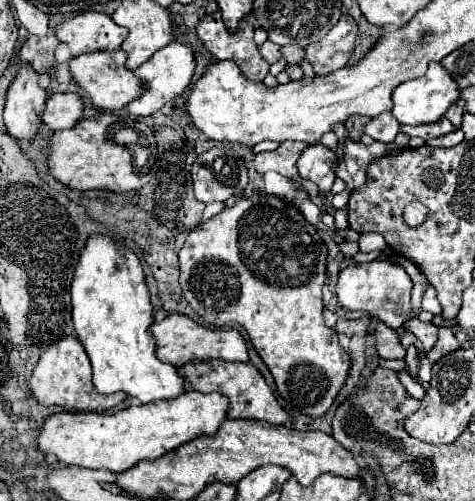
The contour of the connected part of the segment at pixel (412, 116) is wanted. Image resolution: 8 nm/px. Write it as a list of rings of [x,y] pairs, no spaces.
[[[431,62],[427,72],[421,78],[407,80],[395,88],[393,92],[395,106],[391,112],[401,124],[429,124],[429,122],[437,122],[439,118],[443,118],[443,114],[449,110],[447,106],[455,104],[457,100],[459,100],[457,82],[453,82],[449,72],[445,72],[441,64]]]

